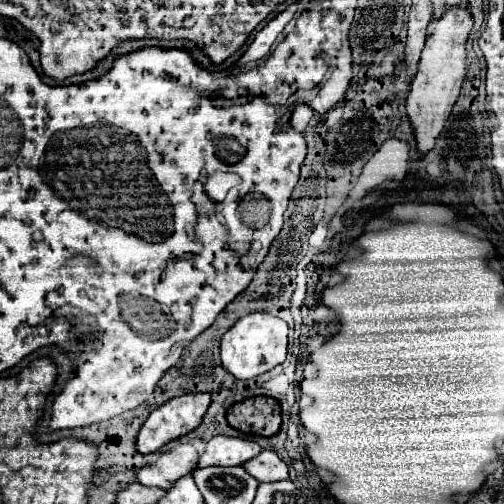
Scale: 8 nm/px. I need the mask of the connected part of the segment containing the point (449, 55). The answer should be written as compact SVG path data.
M449 8L443 18L431 20L427 28L427 40L421 52L419 72L415 74L411 92L407 96L407 116L415 132L419 154L427 154L429 150L433 150L437 136L451 116L453 104L457 102L465 78L465 42L471 26L473 18L467 8Z

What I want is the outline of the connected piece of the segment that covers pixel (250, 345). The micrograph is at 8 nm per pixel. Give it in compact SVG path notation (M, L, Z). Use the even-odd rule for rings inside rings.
M255 312L239 318L221 338L221 364L237 380L249 380L283 364L287 352L287 324L271 314Z

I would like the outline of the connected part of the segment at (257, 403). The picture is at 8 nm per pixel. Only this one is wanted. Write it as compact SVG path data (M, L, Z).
M253 396L227 410L227 424L245 434L273 436L281 428L281 406L273 398Z

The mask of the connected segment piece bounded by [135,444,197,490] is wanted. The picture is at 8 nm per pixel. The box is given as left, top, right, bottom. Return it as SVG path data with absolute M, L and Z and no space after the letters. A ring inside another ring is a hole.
M177 444L171 450L163 452L155 462L145 464L137 470L137 482L143 486L157 486L169 490L173 482L189 472L197 462L197 450L191 444Z

